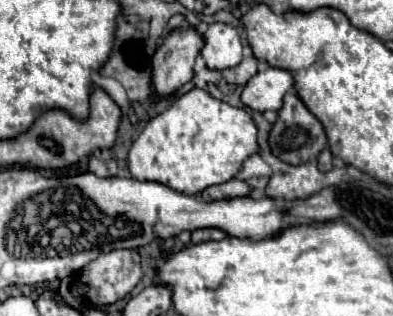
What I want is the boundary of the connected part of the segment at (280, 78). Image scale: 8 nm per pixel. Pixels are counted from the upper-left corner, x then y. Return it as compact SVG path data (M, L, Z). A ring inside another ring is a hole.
M269 67L267 71L257 73L247 83L247 89L241 93L243 105L255 109L255 111L279 111L283 105L285 93L293 87L293 77L285 69Z

